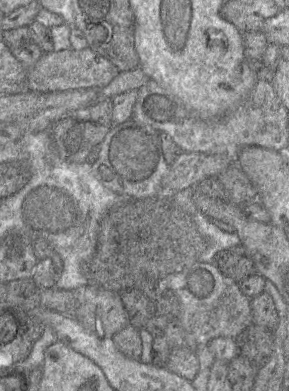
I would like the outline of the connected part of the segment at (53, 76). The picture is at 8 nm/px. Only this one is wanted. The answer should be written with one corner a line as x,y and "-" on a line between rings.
88,47
82,50
52,51
44,53
34,67
27,71
27,89
50,93
79,88
102,88
119,73
119,69
111,61

